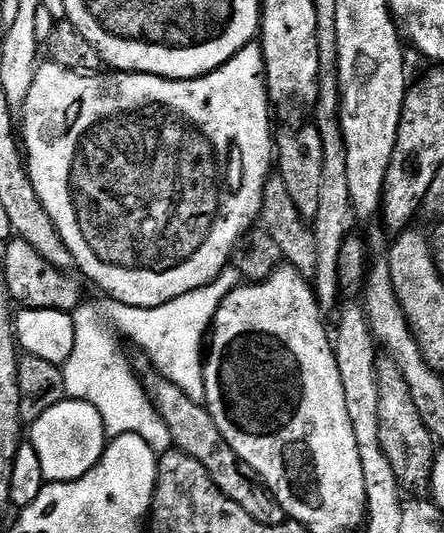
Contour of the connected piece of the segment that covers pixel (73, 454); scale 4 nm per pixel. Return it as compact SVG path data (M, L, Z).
M66 399L39 415L39 419L28 430L27 437L32 441L35 451L39 451L46 482L74 481L87 475L87 471L101 462L107 446L105 420L106 414L88 400Z

